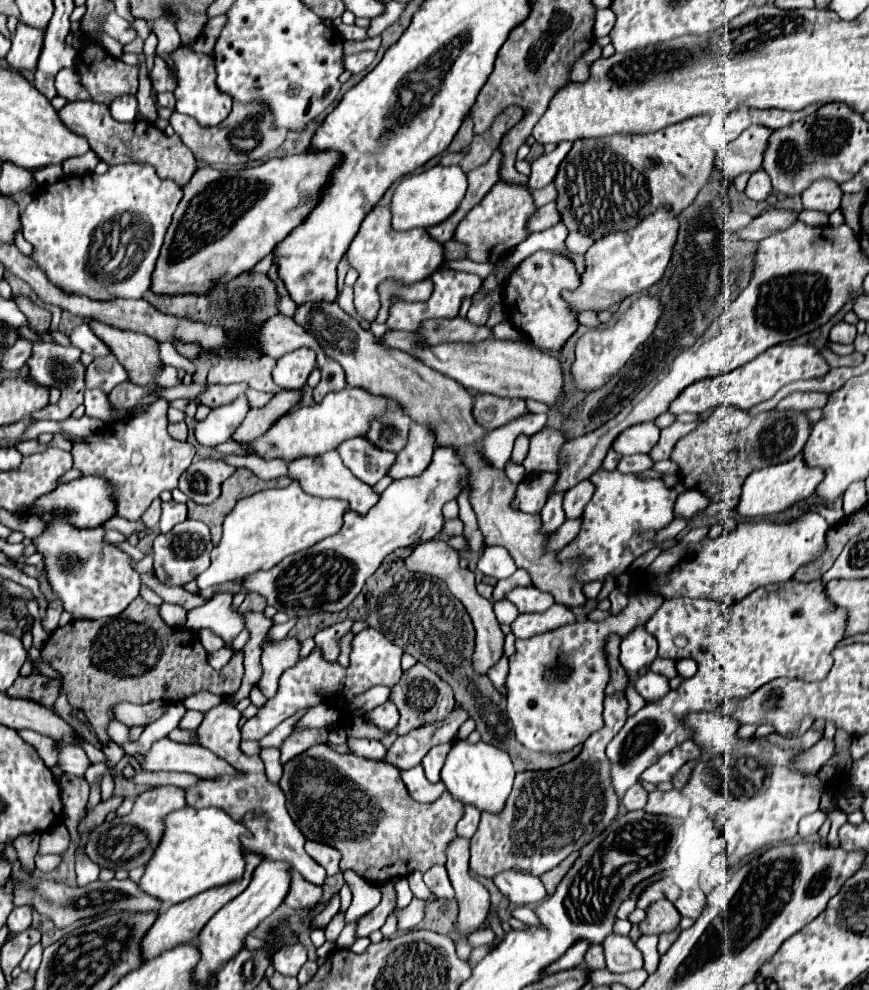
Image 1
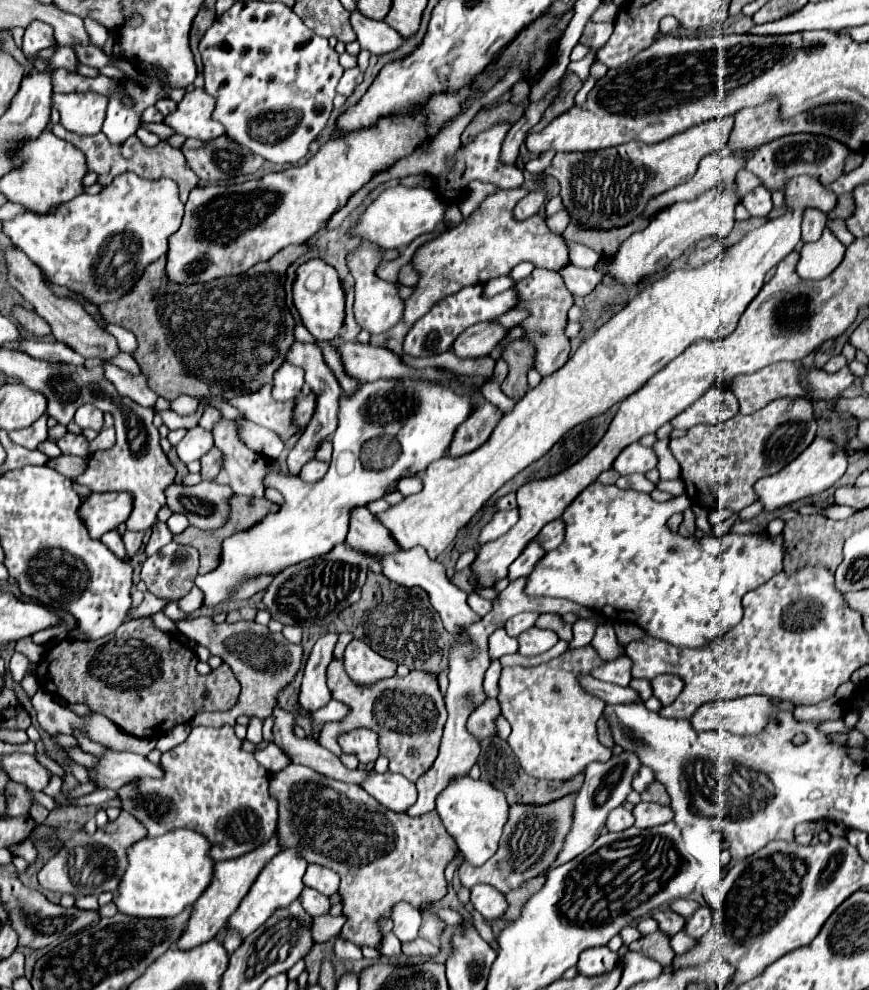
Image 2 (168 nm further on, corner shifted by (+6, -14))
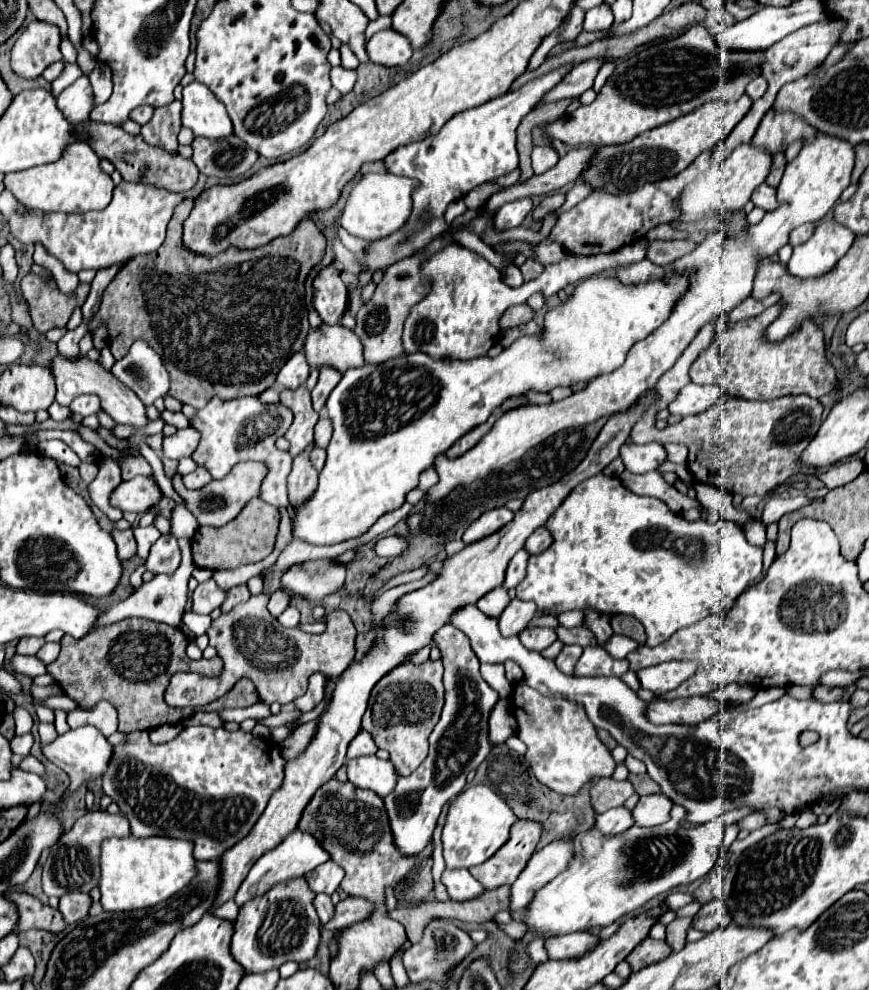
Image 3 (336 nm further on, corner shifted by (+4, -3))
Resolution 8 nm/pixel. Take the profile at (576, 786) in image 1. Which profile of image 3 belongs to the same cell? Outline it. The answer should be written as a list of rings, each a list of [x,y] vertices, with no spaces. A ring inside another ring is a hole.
[[[517,819],[517,823],[511,827],[507,843],[491,859],[487,859],[487,863],[471,867],[471,875],[481,881],[485,889],[513,885],[531,855],[535,853],[537,843],[541,841],[541,833],[543,823],[535,823],[531,819]]]

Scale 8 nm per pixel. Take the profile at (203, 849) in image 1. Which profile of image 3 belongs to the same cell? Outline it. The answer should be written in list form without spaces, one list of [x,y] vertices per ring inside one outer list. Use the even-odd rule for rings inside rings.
[[[173,837],[107,839],[101,851],[101,903],[105,911],[133,911],[153,907],[179,893],[195,875],[193,843]]]

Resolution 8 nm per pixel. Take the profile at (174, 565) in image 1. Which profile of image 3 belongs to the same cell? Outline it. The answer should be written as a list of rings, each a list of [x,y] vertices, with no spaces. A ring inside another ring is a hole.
[[[161,535],[161,539],[151,547],[151,553],[145,561],[147,571],[151,571],[153,575],[171,575],[171,571],[175,571],[175,567],[179,567],[181,563],[181,551],[179,551],[179,543],[173,535]]]

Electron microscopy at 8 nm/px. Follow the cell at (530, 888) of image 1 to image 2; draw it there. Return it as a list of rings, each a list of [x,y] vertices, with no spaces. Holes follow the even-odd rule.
[[[473,886],[471,890],[471,904],[485,920],[495,920],[501,916],[501,910],[505,910],[505,898],[503,894],[497,894],[493,886]]]

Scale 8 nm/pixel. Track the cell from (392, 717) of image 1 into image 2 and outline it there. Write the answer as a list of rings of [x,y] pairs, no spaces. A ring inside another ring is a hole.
[[[353,730],[349,734],[343,734],[339,738],[339,746],[343,748],[345,754],[357,756],[357,760],[363,766],[373,764],[379,756],[377,734],[373,734],[373,730]]]

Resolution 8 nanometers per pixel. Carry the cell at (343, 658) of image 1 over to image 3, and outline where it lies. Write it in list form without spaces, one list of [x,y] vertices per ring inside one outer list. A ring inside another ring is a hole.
[[[427,659],[421,665],[405,663],[403,667],[395,667],[395,671],[389,671],[375,685],[375,691],[371,691],[369,707],[363,715],[363,729],[373,735],[379,749],[389,751],[391,761],[397,767],[399,775],[411,775],[427,757],[427,749],[429,749],[427,737],[431,735],[435,723],[439,721],[441,709],[443,709],[443,663],[431,659]]]

